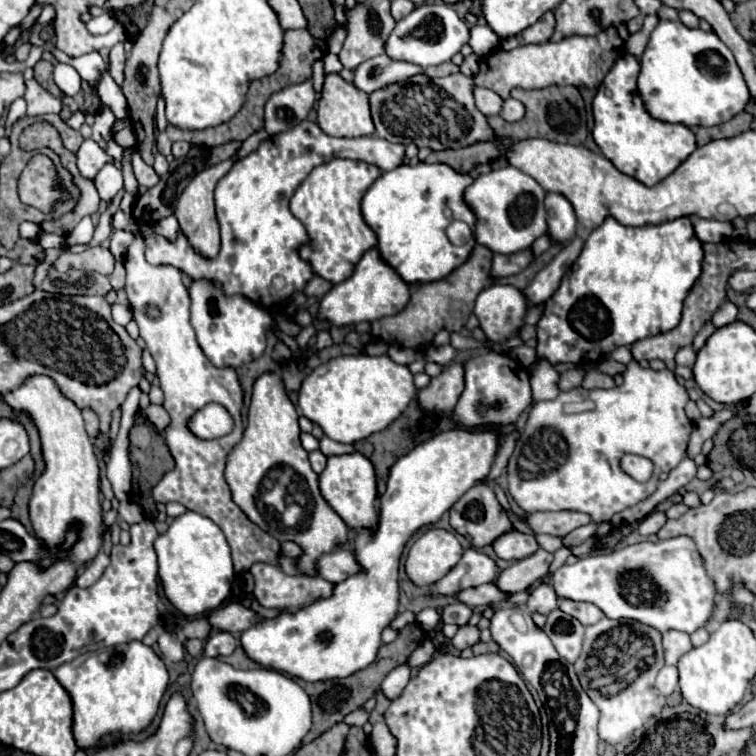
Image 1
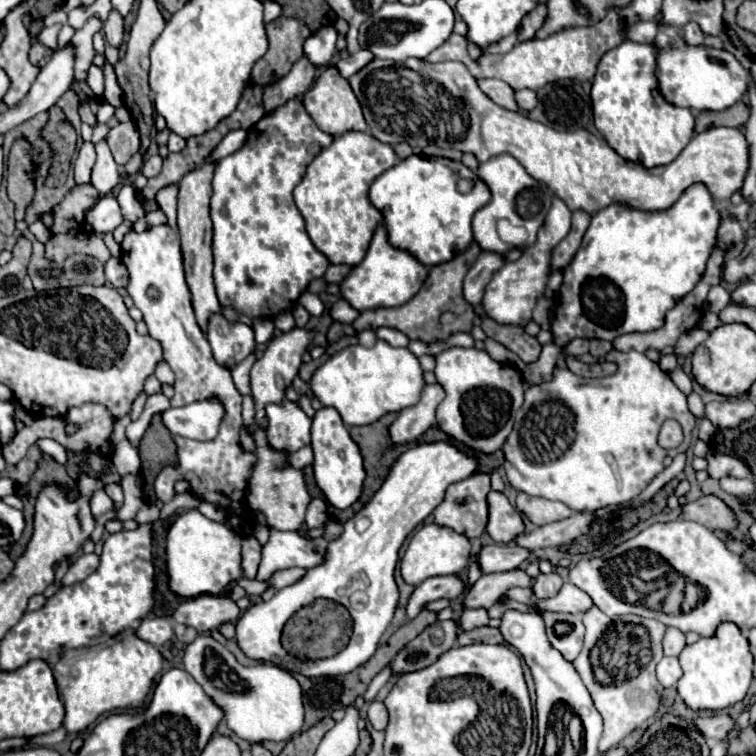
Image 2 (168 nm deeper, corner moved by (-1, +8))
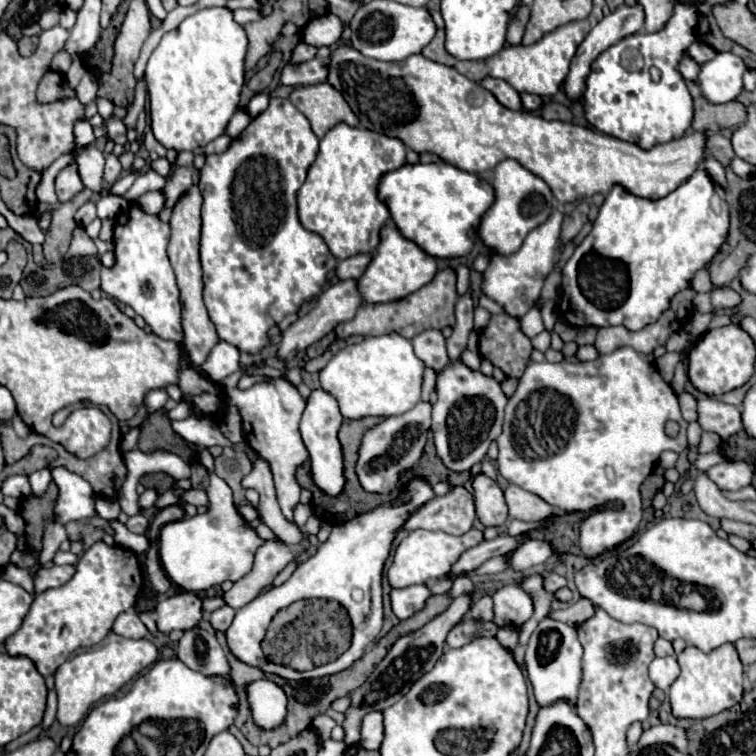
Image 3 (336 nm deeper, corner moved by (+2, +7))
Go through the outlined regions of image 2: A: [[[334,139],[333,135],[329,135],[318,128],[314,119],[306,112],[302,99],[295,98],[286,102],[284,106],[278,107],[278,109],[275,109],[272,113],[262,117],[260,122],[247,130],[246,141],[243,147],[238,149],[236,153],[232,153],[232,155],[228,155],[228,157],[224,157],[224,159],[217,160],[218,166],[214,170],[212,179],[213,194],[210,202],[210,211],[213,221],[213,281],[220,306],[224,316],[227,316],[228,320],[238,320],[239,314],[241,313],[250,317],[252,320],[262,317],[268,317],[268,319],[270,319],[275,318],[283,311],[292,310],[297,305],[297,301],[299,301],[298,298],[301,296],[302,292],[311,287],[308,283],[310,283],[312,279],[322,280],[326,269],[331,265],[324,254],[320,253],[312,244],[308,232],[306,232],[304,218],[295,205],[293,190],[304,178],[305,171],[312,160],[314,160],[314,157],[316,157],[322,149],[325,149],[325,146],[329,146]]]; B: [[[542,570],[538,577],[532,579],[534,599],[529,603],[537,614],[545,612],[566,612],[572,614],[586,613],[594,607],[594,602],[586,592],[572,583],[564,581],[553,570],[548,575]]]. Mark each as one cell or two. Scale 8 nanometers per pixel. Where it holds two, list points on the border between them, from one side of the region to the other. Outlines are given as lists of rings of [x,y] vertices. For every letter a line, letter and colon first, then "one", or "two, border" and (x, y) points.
A: one
B: two, border (565, 581), (553, 596), (534, 598)

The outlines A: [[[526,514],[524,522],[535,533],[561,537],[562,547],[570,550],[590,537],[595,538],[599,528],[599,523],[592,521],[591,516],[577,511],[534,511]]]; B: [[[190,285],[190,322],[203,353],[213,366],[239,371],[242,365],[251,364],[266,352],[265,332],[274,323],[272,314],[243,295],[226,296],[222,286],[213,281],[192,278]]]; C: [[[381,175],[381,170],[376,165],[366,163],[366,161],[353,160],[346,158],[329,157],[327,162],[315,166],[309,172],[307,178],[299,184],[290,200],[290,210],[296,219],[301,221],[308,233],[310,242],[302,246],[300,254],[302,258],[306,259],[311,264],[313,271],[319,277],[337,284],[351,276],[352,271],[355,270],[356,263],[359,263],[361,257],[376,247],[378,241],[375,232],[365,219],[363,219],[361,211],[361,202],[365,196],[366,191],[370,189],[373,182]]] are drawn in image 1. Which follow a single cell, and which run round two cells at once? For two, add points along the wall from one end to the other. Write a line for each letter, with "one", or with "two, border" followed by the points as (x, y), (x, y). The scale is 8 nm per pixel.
A: two, border (591, 521), (577, 526), (561, 537)
B: one
C: one

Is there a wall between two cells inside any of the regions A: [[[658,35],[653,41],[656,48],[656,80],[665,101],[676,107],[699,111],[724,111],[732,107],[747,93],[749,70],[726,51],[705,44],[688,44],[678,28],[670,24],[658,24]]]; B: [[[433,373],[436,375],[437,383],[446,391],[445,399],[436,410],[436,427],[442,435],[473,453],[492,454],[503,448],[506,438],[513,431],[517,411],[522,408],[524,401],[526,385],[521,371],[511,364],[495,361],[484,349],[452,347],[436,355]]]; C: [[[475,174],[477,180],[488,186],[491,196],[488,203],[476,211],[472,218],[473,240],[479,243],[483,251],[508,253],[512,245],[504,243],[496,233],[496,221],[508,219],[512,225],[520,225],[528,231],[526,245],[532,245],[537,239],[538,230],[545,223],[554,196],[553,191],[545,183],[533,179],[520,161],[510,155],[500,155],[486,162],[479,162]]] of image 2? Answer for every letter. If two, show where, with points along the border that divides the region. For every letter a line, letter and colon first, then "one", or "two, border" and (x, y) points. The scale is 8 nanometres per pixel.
A: one
B: one
C: one

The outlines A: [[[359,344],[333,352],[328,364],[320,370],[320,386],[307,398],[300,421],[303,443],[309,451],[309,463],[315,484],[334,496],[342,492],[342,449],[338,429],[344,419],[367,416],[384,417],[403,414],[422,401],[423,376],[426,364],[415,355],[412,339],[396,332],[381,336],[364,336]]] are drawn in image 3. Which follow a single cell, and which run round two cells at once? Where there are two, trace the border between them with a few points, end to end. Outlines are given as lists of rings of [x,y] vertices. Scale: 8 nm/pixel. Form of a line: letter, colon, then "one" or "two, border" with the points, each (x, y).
A: two, border (319, 387), (328, 391), (337, 400), (340, 414), (344, 418)

